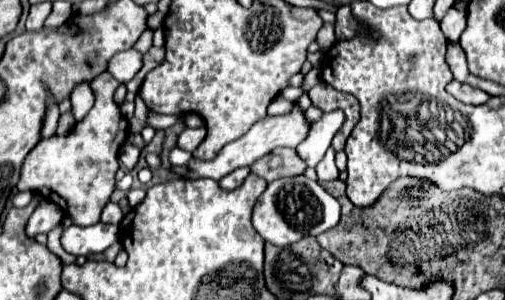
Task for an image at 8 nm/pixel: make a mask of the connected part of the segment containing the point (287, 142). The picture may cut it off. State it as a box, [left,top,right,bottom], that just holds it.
[186,103,312,181]

